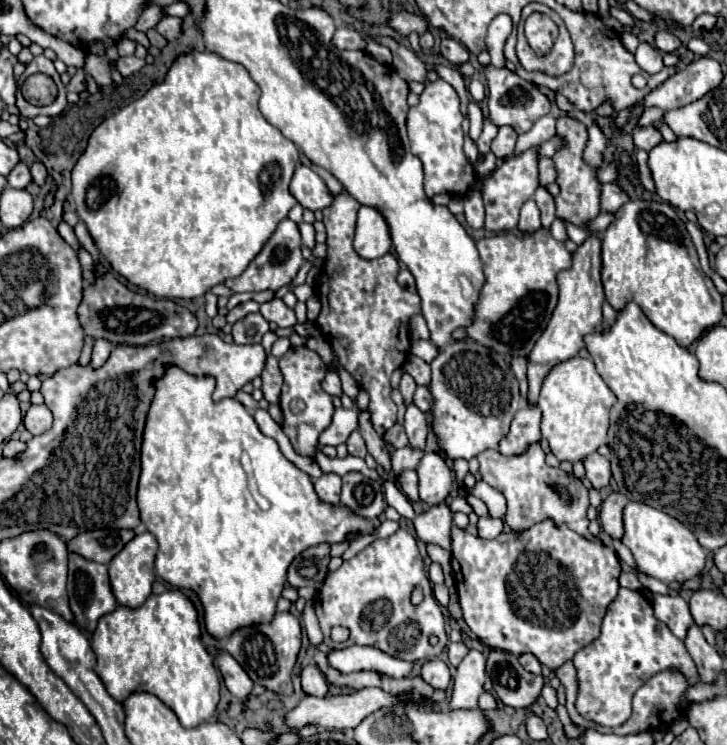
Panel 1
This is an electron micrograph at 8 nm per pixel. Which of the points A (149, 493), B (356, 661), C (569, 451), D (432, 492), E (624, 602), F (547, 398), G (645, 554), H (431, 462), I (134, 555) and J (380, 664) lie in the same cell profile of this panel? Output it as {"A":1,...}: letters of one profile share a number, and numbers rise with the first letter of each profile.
{"A":1,"B":2,"C":3,"D":4,"E":5,"F":3,"G":6,"H":4,"I":7,"J":2}

